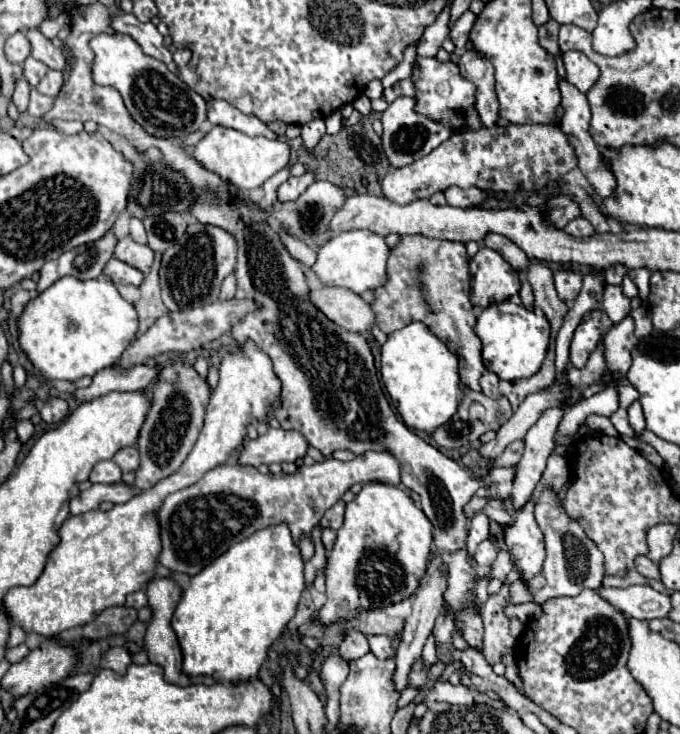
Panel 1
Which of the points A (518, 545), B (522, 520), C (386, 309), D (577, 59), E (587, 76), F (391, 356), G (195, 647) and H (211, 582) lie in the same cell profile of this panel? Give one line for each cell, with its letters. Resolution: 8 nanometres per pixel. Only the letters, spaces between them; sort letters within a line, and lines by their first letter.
A B
C
D E
F
G H

